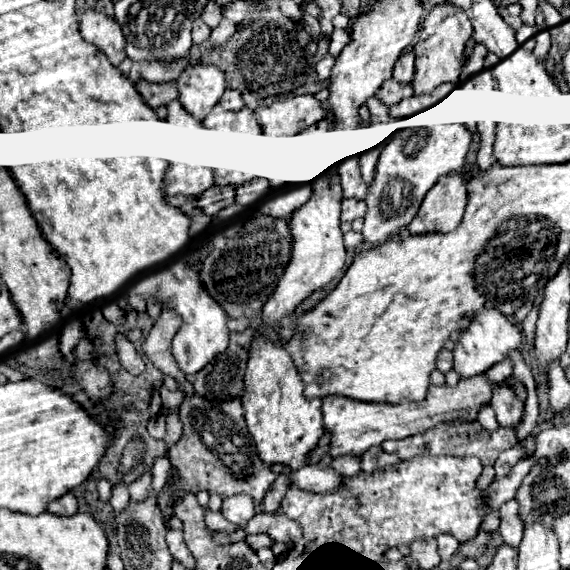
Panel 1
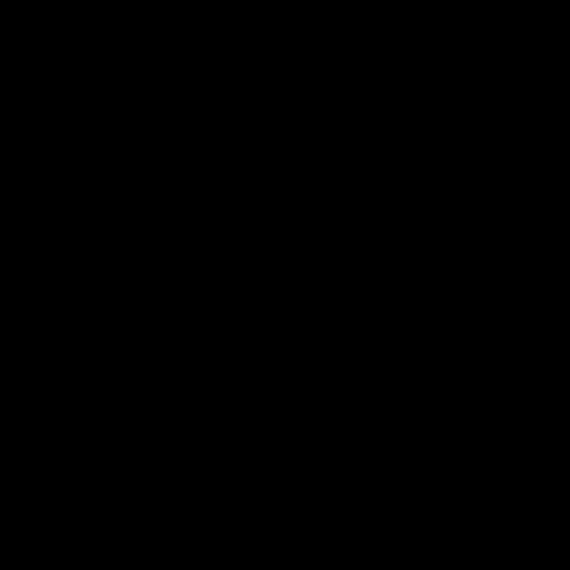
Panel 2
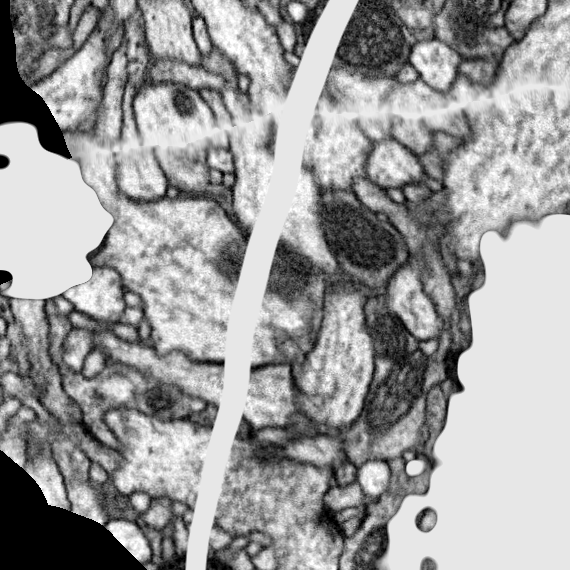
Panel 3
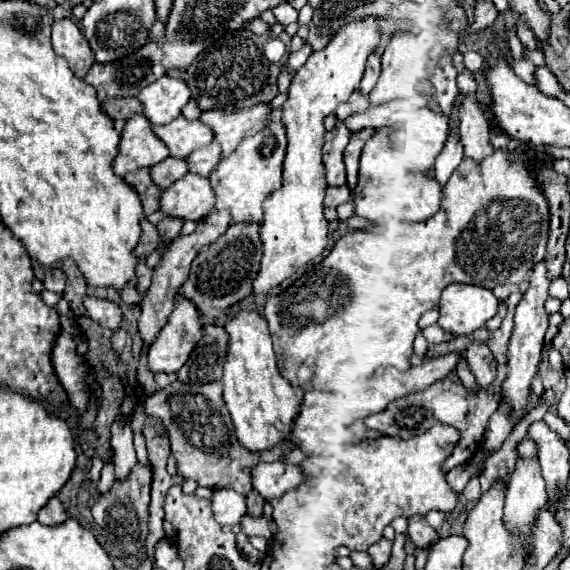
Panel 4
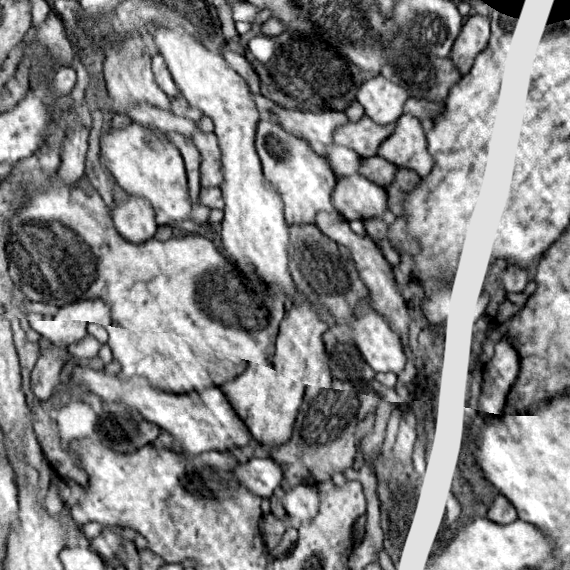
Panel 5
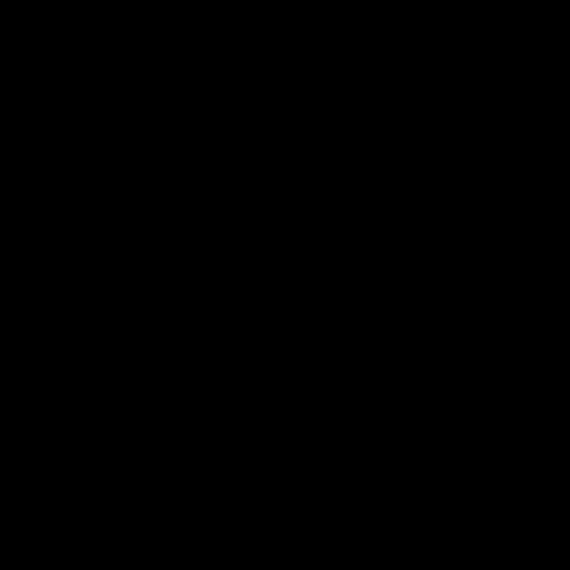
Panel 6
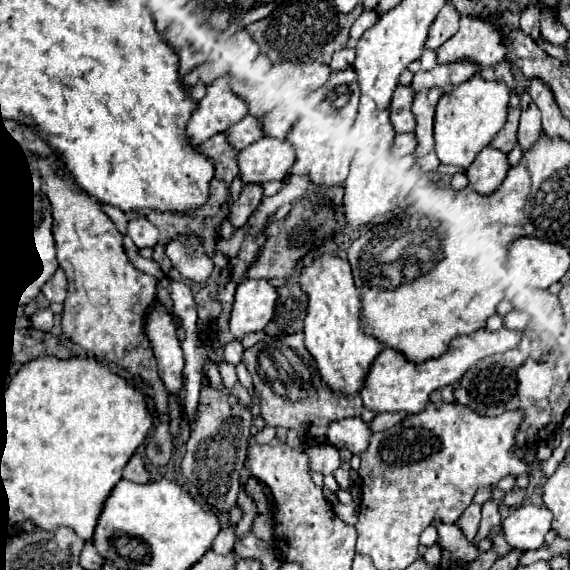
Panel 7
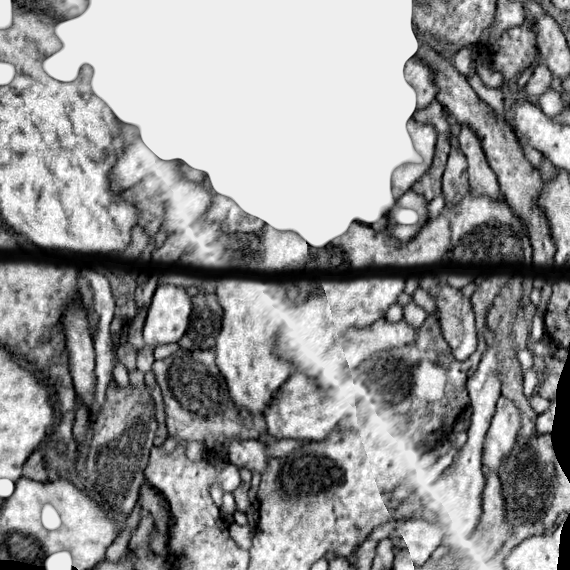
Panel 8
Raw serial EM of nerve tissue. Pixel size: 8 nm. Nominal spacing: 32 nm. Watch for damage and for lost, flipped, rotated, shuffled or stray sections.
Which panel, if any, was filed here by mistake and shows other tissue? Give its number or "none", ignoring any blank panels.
none

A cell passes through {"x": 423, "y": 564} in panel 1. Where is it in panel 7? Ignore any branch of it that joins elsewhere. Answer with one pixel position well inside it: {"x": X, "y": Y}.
{"x": 513, "y": 498}

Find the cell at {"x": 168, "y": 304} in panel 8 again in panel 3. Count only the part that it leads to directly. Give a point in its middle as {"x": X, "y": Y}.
{"x": 404, "y": 298}

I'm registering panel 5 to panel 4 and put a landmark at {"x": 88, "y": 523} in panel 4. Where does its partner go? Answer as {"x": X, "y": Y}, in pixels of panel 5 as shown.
{"x": 464, "y": 521}

